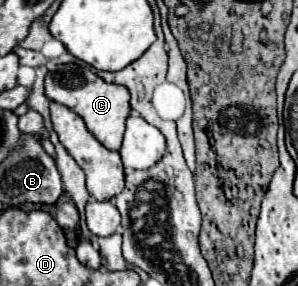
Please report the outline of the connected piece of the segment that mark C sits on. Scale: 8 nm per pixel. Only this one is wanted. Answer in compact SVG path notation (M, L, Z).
M65 64L59 66L55 72L49 72L45 78L45 94L59 104L65 104L73 112L77 112L89 132L109 150L119 150L123 142L123 132L125 132L125 120L129 118L131 104L129 104L129 90L119 84L109 84L103 78L99 78L87 64Z

